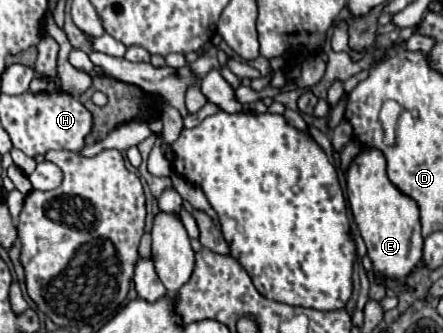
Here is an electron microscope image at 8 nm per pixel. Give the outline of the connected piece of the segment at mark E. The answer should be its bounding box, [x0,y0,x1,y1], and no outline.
[347,149,423,283]

